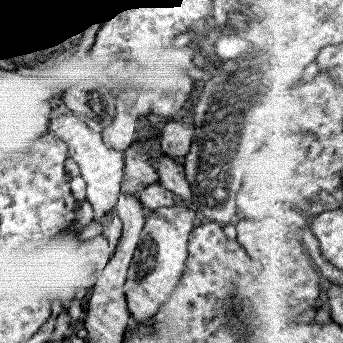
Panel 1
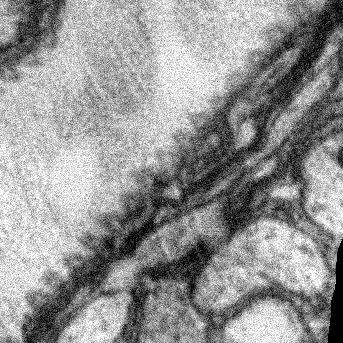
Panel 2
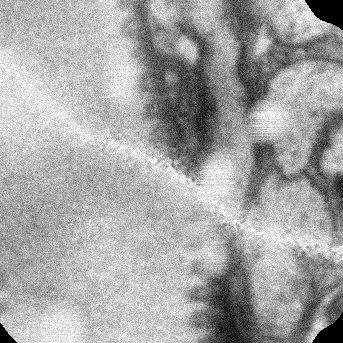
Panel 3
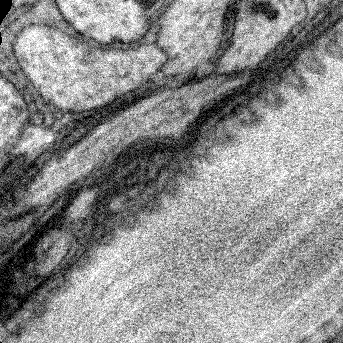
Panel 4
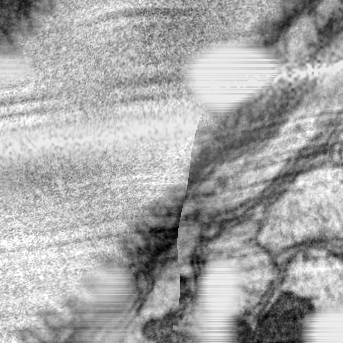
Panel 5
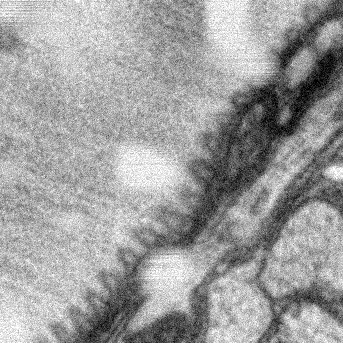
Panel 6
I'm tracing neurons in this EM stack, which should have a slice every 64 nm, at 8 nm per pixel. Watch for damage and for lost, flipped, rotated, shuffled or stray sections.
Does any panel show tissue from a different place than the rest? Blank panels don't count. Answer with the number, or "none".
1

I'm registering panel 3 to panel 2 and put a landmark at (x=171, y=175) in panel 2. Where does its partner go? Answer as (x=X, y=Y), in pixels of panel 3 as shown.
(x=176, y=137)

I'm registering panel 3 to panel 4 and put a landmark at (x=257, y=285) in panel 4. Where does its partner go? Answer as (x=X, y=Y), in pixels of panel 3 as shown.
(x=55, y=169)

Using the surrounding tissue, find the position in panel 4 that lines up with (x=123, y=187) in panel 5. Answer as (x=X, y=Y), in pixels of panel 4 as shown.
(x=260, y=161)

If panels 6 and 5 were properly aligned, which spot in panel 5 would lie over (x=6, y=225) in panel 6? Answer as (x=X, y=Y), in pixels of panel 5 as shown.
(x=8, y=212)

